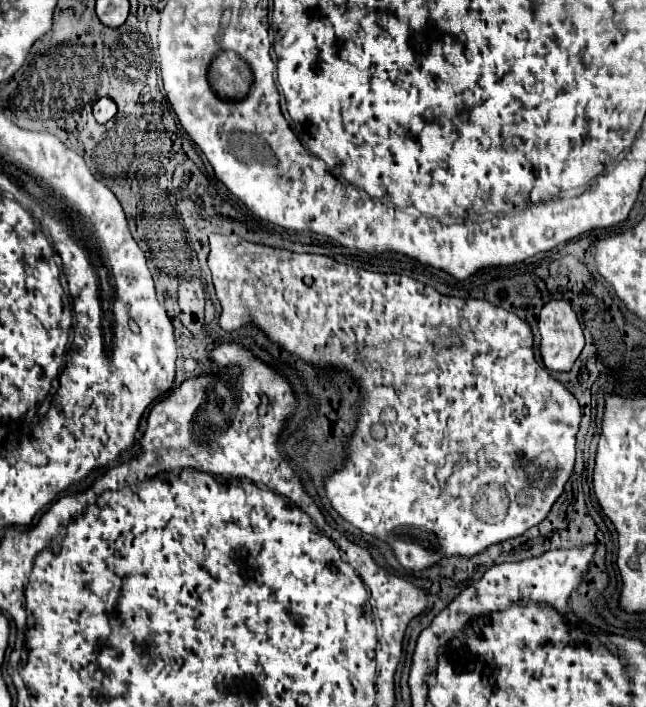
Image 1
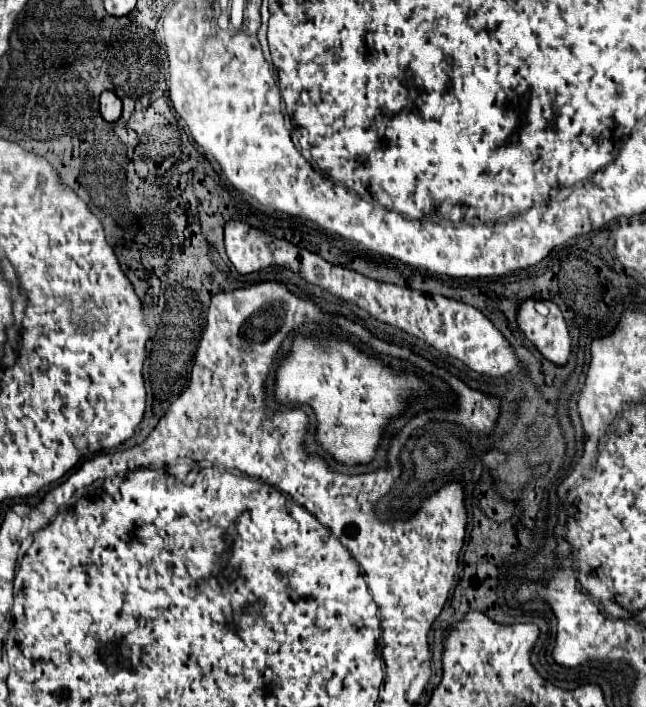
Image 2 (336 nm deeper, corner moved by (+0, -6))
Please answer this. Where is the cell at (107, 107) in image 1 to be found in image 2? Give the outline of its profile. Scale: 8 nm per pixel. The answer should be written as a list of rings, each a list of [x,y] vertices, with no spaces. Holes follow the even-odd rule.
[[[103,92],[101,94],[101,108],[99,108],[101,116],[107,122],[115,122],[121,116],[121,100],[113,94],[113,92]]]

